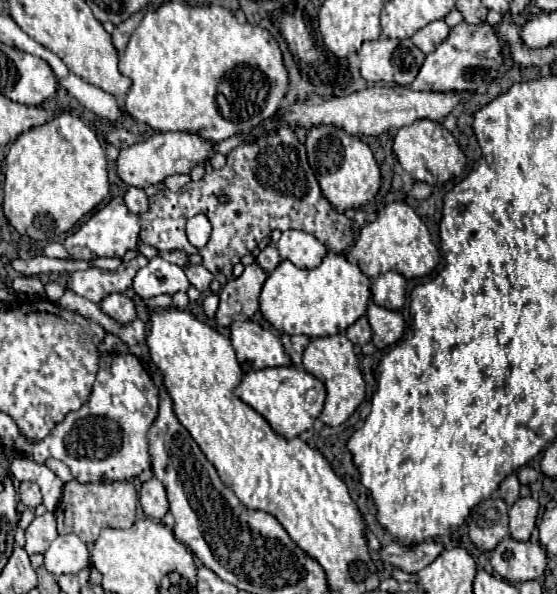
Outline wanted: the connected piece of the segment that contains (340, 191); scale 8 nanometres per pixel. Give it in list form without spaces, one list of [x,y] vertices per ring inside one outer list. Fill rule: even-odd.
[[[317,125],[307,133],[307,155],[309,165],[317,175],[323,195],[335,207],[335,211],[343,213],[347,207],[361,207],[375,199],[381,183],[379,165],[365,141],[355,135],[343,133],[337,125]]]

